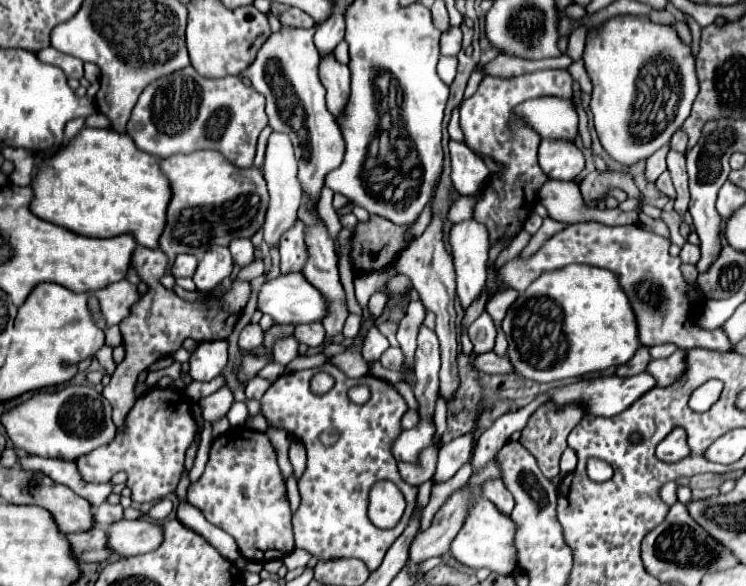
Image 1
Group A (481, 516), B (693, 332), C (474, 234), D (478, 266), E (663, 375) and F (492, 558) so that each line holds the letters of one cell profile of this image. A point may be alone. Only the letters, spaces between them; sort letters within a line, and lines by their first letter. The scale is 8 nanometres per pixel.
A F
B
C D
E

